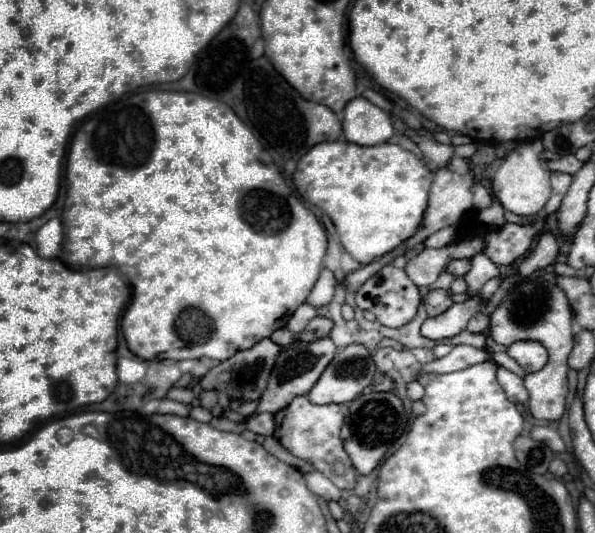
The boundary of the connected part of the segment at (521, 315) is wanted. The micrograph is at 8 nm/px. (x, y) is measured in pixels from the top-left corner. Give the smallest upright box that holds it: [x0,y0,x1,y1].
[491,271,573,423]

